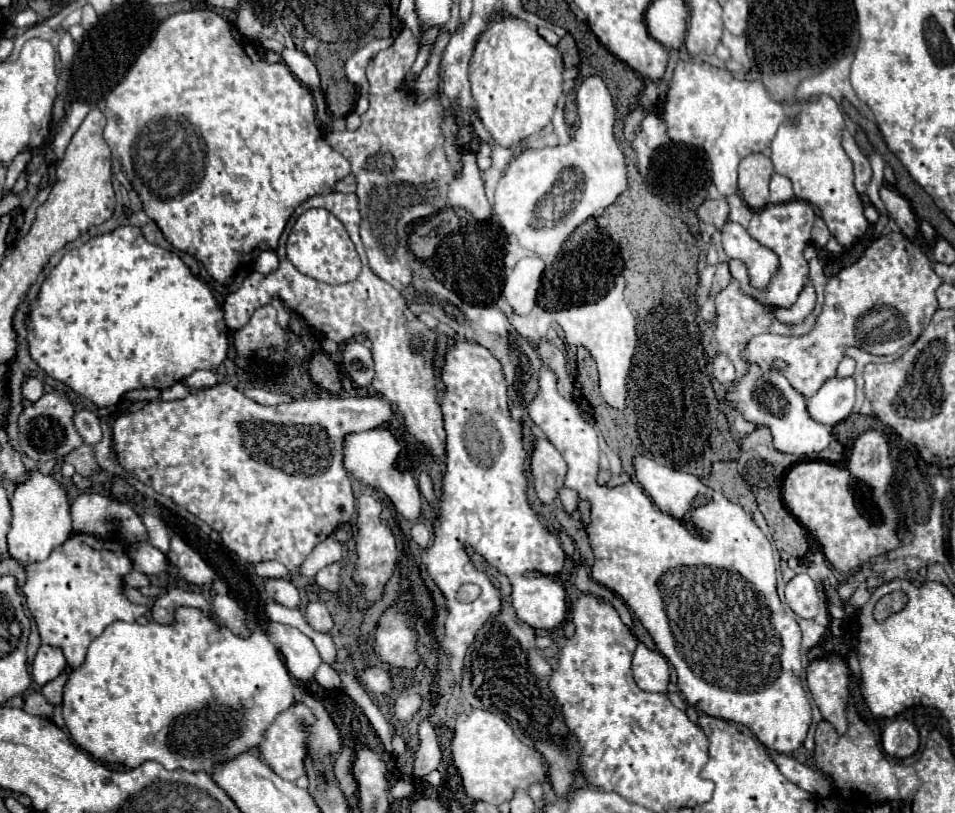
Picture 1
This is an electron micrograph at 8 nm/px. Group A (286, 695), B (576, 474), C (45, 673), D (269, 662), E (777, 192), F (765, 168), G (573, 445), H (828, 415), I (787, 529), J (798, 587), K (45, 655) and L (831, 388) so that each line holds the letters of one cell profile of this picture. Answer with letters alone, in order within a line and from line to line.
A D
B G
C K
E
F
H L
I
J

